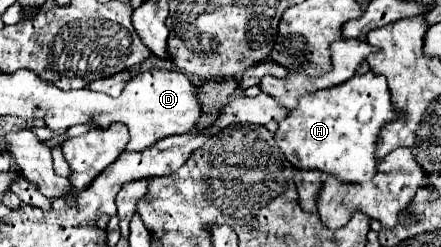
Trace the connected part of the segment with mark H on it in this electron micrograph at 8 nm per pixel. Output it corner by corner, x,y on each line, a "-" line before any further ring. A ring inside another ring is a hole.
368,72
362,76
354,76
354,78
338,84
338,86
332,86
328,90
318,90
314,94
302,96
302,100
298,100
298,106
294,110
290,110
288,116
278,124
278,130
274,132
274,140
280,146
286,160
294,168
320,170
320,172
336,176
340,182
360,184
360,182
370,180
376,174
378,160
374,160
376,158
374,150
376,150
378,132
384,124
392,122
396,116
398,116
398,112
392,106
386,78

